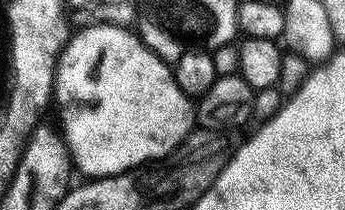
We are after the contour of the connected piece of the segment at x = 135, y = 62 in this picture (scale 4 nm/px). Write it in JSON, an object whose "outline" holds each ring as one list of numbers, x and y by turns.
{"outline":[[96,23,84,27,80,32,73,34,68,40,67,46,64,47,63,53,60,54,60,61,56,64,56,86,54,88,54,99,62,109,64,117,64,127,62,134,68,145,68,152,72,155,72,162,75,170,84,174,84,177,101,179,107,175,117,175,123,171,129,171,135,167,142,167,146,163,163,161,179,147,181,141,186,136,191,135,194,130,194,103,189,99,182,89,178,89,178,81,174,74,173,68,164,60,160,59,155,53,144,44,139,34,128,27,117,27,115,23]]}

